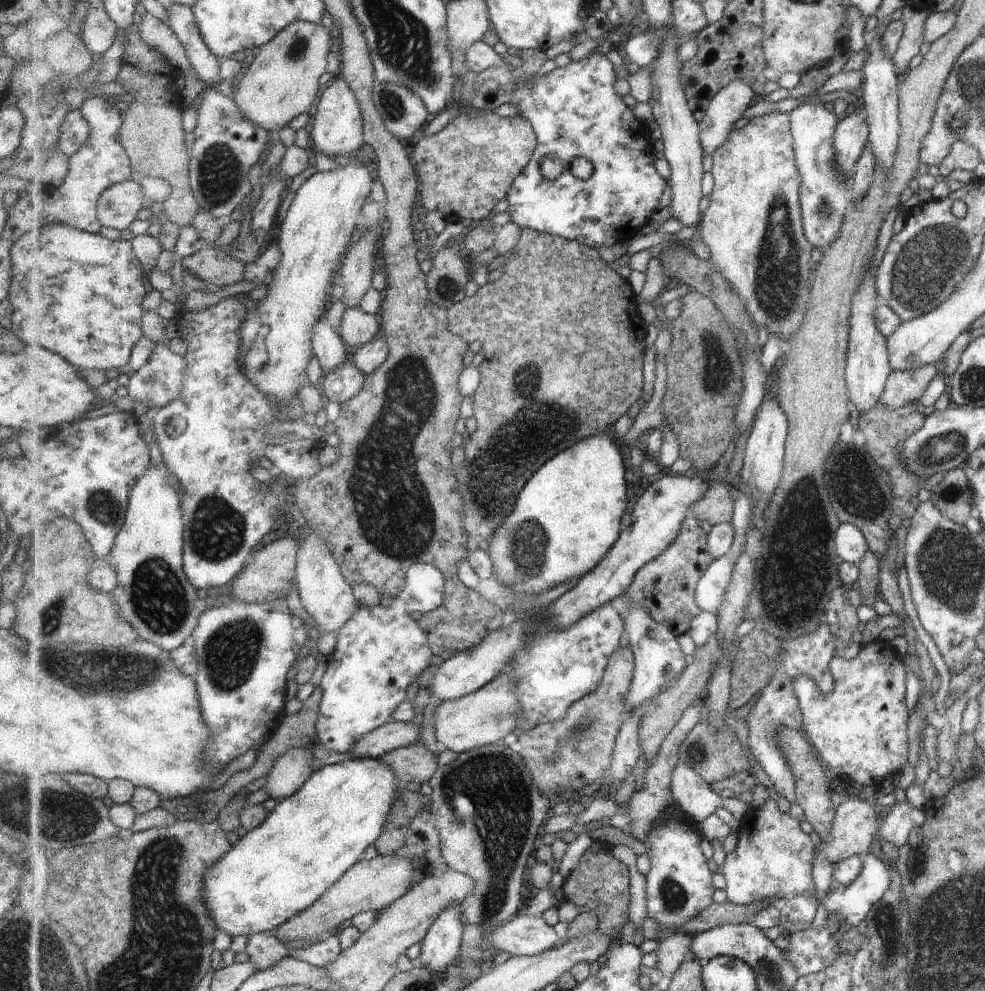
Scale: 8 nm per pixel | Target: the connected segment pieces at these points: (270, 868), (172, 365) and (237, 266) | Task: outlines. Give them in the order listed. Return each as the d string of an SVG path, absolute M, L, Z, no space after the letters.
M354 758L340 764L327 765L313 773L311 779L293 796L278 802L276 807L270 812L267 821L255 830L245 832L245 836L239 838L233 848L216 862L206 874L206 907L210 912L219 929L223 930L233 938L238 936L248 936L276 931L297 915L308 910L319 898L322 898L345 874L352 870L360 861L369 846L377 843L384 833L385 822L388 822L389 814L392 814L393 806L396 806L397 794L400 793L403 783L393 774L393 770L387 764L375 758Z
M157 343L153 348L153 355L149 363L145 364L145 367L141 368L139 372L131 373L128 388L130 399L145 404L150 412L153 409L165 408L175 398L179 398L179 394L183 392L185 370L187 370L187 364L185 364L183 356L173 352L170 346Z
M211 246L181 260L184 271L208 284L227 286L243 281L245 263L231 258L229 250Z

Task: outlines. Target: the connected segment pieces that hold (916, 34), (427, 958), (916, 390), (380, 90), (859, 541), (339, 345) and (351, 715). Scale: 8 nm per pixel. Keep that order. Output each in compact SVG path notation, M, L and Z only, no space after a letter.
M905 4L901 8L901 22L903 22L903 32L899 38L896 50L891 56L896 74L902 77L909 69L910 60L919 52L919 47L923 41L923 22L930 15L932 10L916 10L915 7L908 7Z
M461 904L445 910L424 939L418 963L436 972L445 972L461 954L463 927Z
M927 364L915 370L891 371L880 396L881 404L899 408L908 403L915 403L937 374L942 376L942 371L936 364Z
M377 81L373 86L373 98L385 126L406 144L415 142L432 118L419 94L405 86Z
M842 523L836 529L834 546L836 556L855 566L863 560L863 554L868 548L861 532L849 523Z
M326 319L317 322L313 328L312 342L323 376L331 374L349 362L351 351Z
M414 563L408 568L405 586L398 598L389 607L378 605L375 601L369 606L359 604L353 618L338 633L336 649L328 659L328 669L322 678L323 698L319 706L319 717L315 724L317 741L326 750L345 754L357 745L359 738L373 733L385 724L392 723L393 714L405 702L407 690L417 678L432 665L434 653L429 646L428 635L421 630L419 622L413 620L411 612L428 612L444 602L446 582L443 574L431 564Z

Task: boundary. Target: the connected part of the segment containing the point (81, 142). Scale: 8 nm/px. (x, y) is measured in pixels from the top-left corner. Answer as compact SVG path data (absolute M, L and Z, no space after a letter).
M80 110L69 111L61 124L61 136L57 150L71 158L88 144L92 137L92 127Z

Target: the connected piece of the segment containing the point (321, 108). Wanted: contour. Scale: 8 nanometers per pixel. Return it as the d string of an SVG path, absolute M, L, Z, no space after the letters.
M344 78L326 81L311 115L312 119L308 128L311 147L315 146L319 152L324 152L328 157L339 155L346 157L357 152L363 144L366 144L364 118L360 103L353 93L352 86Z

